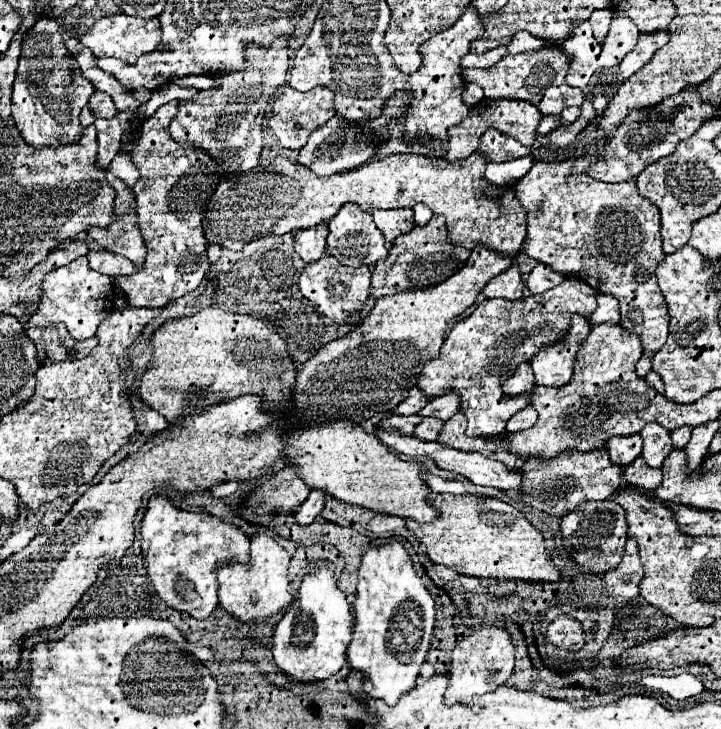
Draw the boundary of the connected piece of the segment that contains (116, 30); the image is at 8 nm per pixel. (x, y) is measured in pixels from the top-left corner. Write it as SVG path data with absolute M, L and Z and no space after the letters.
M111 14L111 16L103 16L99 18L83 36L81 42L97 56L115 56L121 58L123 62L131 62L135 64L135 60L145 54L151 52L159 46L161 42L161 26L159 26L159 18L139 18L139 16L127 16L127 14Z

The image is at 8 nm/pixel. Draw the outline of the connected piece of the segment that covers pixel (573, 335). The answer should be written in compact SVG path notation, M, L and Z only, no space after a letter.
M573 316L571 328L567 330L567 336L563 336L563 340L539 348L539 352L531 360L535 372L535 384L541 386L567 384L573 374L575 354L581 342L587 338L589 330L591 326L587 320L583 320L583 316Z

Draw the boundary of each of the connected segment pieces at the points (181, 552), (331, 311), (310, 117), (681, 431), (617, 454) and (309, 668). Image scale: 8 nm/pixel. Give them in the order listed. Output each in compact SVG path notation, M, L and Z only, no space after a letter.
M153 494L149 498L145 516L141 520L141 548L145 558L147 574L155 586L155 592L163 598L163 602L179 612L187 612L193 618L207 618L217 608L217 570L227 562L249 562L249 538L237 526L223 522L221 518L207 512L189 512L181 510L173 504L173 500L165 494Z
M325 252L321 260L317 260L315 264L307 264L303 268L303 272L299 276L299 290L305 298L309 298L317 306L317 312L329 316L333 322L357 324L361 320L361 318L357 318L357 312L369 300L369 286L371 286L369 278L371 278L369 266L359 266L359 270L349 268L349 266L339 264L331 254Z
M281 86L279 92L273 96L273 102L269 104L271 110L267 114L267 126L275 132L275 136L279 138L283 148L291 148L291 150L301 150L309 138L309 134L323 126L331 116L335 116L335 108L333 108L333 92L331 88L313 88L311 92L297 92L291 86Z
M677 428L675 432L671 432L671 440L673 440L673 448L685 448L685 444L691 438L691 430L693 428Z
M639 434L633 436L615 436L607 442L607 452L611 454L611 462L619 464L619 466L627 466L631 464L635 458L641 456L641 448L643 448L643 440Z
M317 566L303 576L299 596L273 628L273 658L281 672L297 682L323 680L337 674L347 662L347 646L353 632L351 606L337 586L335 572Z

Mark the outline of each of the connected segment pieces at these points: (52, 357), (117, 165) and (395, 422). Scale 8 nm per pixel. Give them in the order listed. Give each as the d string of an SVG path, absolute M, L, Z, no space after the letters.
M25 322L25 330L27 330L27 336L35 342L39 362L43 366L49 366L61 360L85 358L97 346L97 336L87 340L87 344L71 340L63 324L47 324L47 328L29 328L29 322Z
M121 150L117 156L115 156L115 160L109 164L109 170L111 170L111 174L113 176L117 176L117 178L121 178L127 186L135 186L137 184L137 180L139 180L139 172L137 172L137 168L135 168L135 164L131 162L131 158L129 158L129 152L125 152L125 150Z
M391 414L391 416L385 418L379 426L385 428L385 430L389 430L389 432L413 434L413 428L415 428L415 424L419 424L419 420L421 420L419 414L415 414L415 416L393 416L393 414Z

